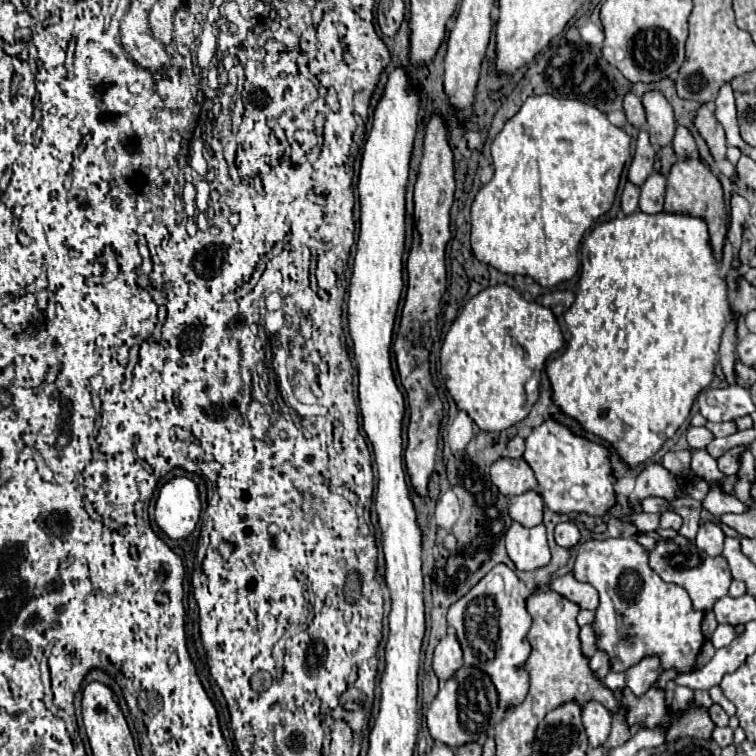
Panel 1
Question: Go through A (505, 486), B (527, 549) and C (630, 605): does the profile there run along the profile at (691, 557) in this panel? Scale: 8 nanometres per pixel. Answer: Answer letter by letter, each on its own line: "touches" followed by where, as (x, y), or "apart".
A: apart
B: apart
C: touches (673, 583)

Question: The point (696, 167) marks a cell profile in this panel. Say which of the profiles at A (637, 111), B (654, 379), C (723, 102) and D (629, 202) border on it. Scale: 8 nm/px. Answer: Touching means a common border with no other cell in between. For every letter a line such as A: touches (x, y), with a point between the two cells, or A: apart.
A: apart
B: touches (705, 225)
C: apart
D: apart

